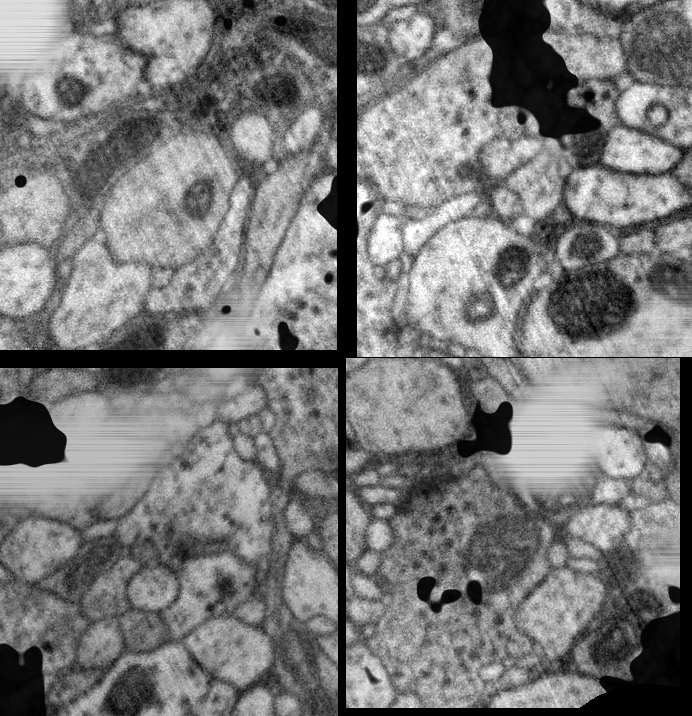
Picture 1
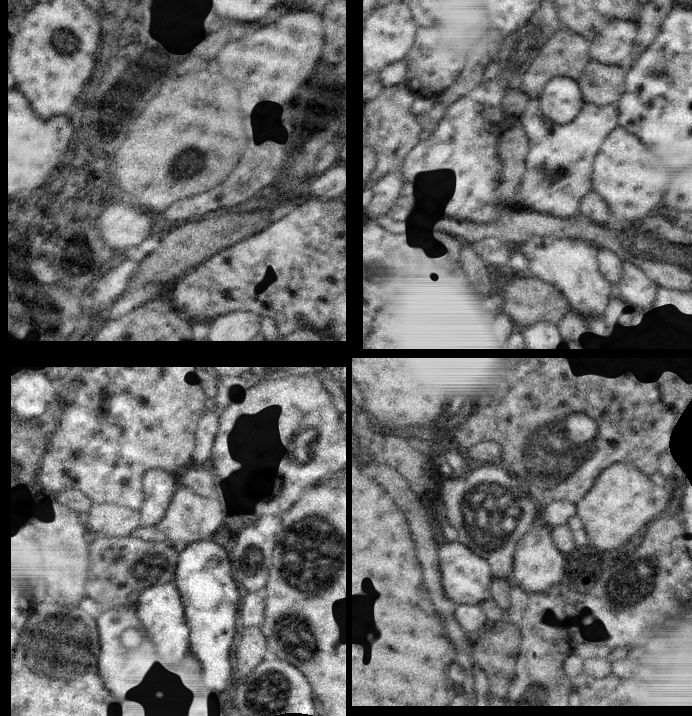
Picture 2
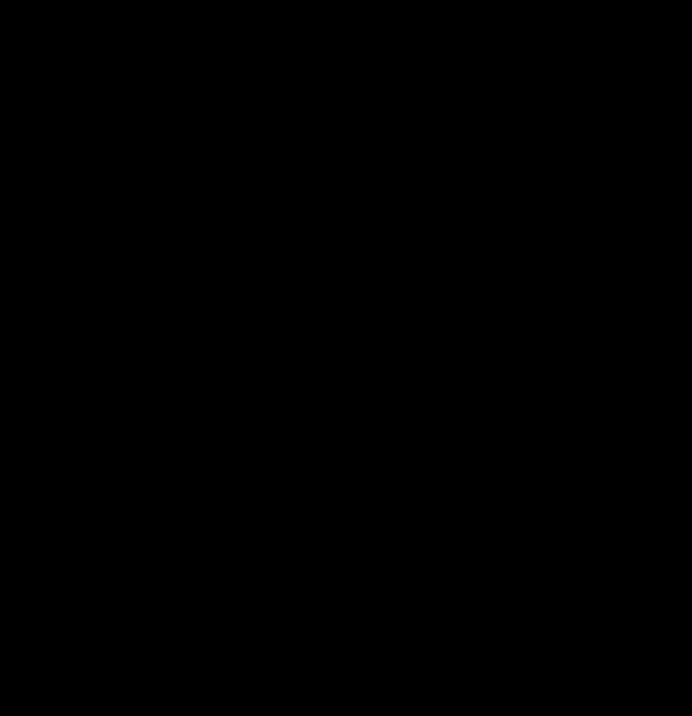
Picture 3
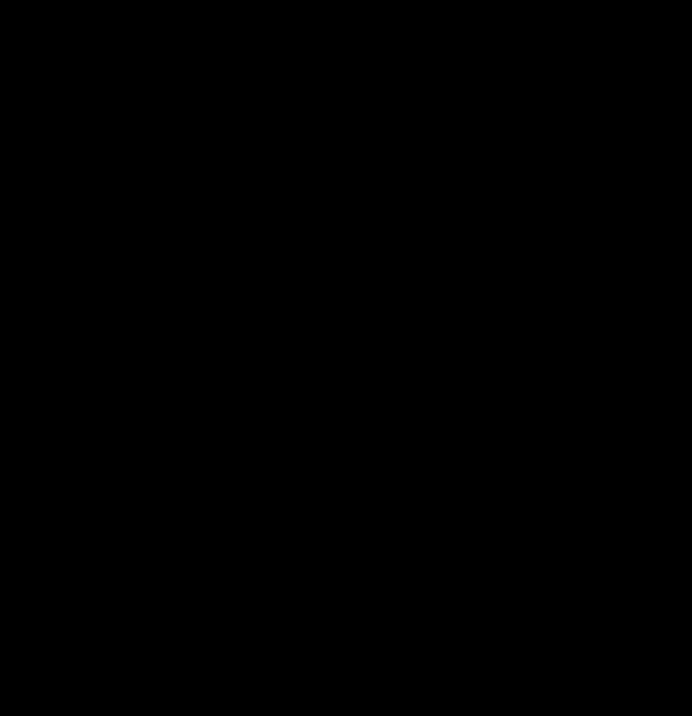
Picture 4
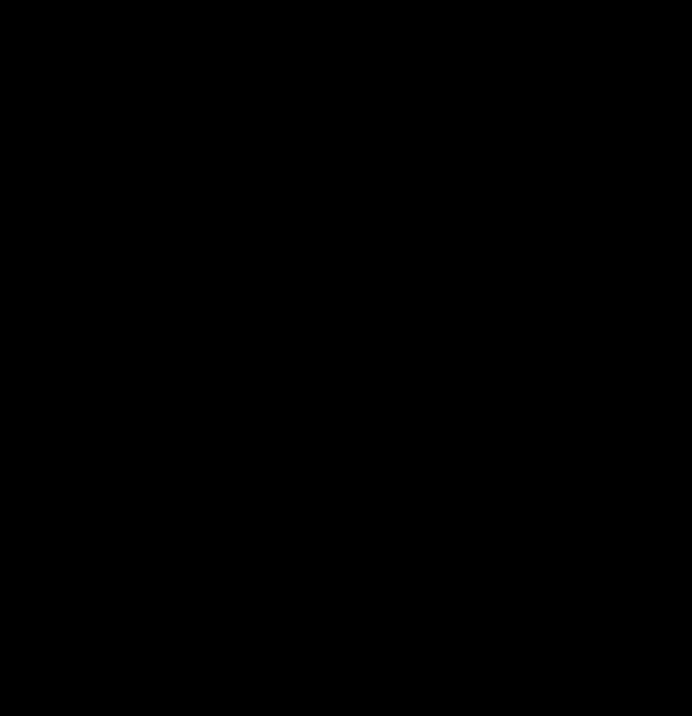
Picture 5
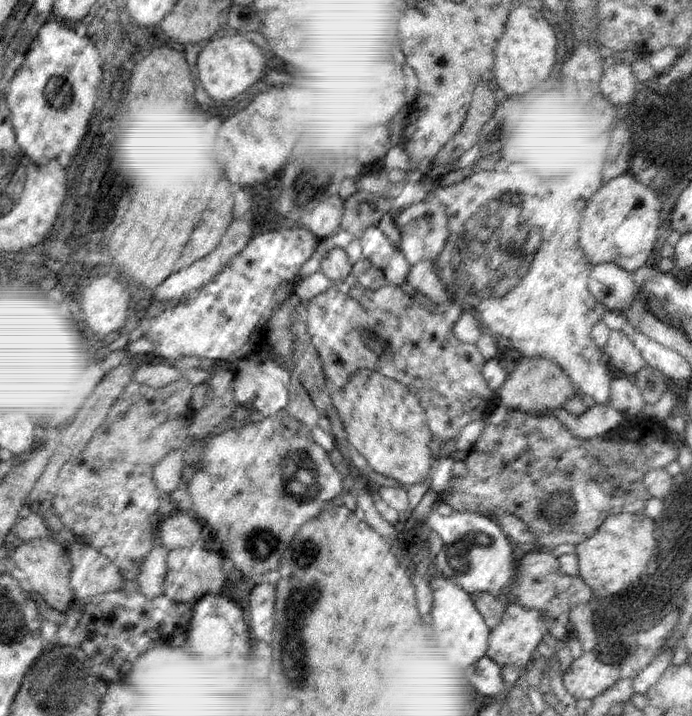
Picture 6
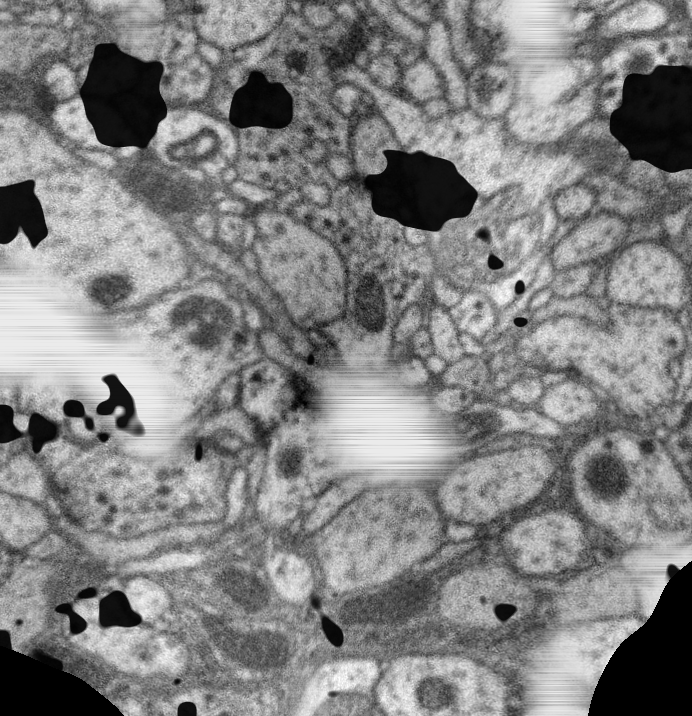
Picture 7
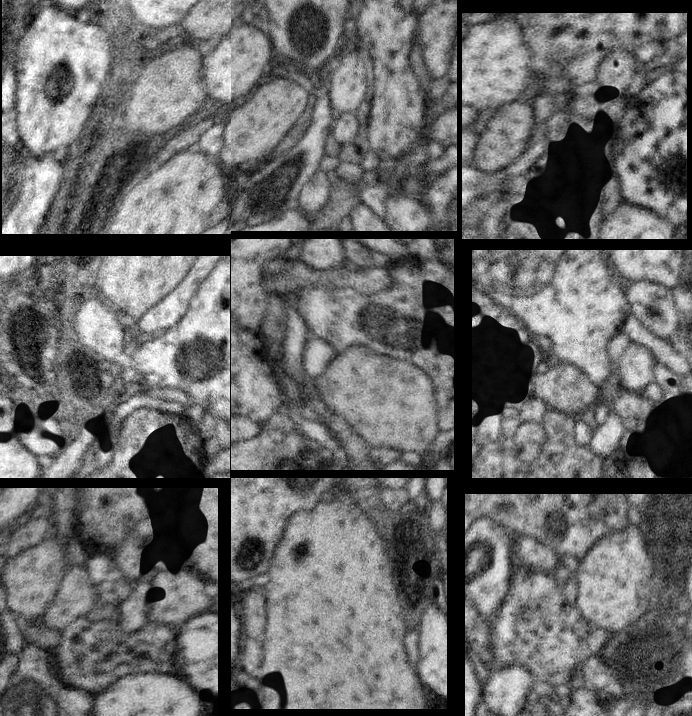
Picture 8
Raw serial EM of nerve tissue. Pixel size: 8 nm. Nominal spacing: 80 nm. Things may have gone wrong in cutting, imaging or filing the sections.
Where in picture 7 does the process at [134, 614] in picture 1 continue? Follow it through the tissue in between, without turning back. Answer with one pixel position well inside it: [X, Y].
[647, 172]

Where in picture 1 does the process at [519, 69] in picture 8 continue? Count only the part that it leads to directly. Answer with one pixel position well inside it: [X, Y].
[37, 548]

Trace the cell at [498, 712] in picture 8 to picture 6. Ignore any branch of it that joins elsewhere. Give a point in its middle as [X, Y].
[511, 643]

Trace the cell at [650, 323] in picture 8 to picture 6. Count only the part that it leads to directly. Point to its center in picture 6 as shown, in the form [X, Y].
[615, 288]

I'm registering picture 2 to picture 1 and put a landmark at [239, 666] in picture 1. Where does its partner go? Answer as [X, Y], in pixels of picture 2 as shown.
[644, 180]

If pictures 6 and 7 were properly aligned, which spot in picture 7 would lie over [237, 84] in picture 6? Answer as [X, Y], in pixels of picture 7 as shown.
[536, 525]

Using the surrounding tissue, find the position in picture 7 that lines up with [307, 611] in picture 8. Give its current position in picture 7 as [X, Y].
[49, 259]

